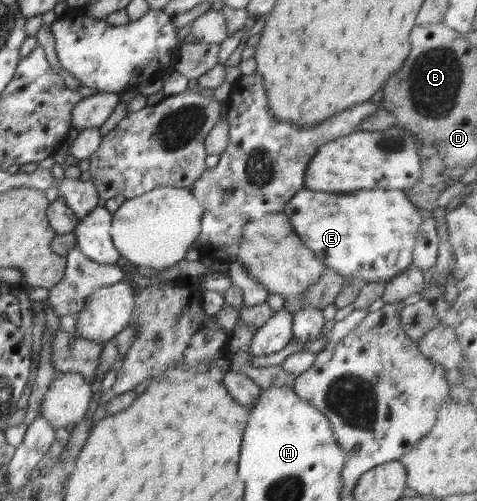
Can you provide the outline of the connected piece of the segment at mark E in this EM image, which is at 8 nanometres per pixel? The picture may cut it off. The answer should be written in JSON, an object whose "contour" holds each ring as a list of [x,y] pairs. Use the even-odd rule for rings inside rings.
{"contour":[[[302,188],[286,203],[283,211],[288,215],[295,233],[328,269],[336,270],[349,280],[363,279],[368,283],[388,282],[413,264],[412,251],[418,227],[424,222],[424,218],[418,213],[417,207],[410,203],[403,189],[360,189],[344,194],[328,194]]]}

